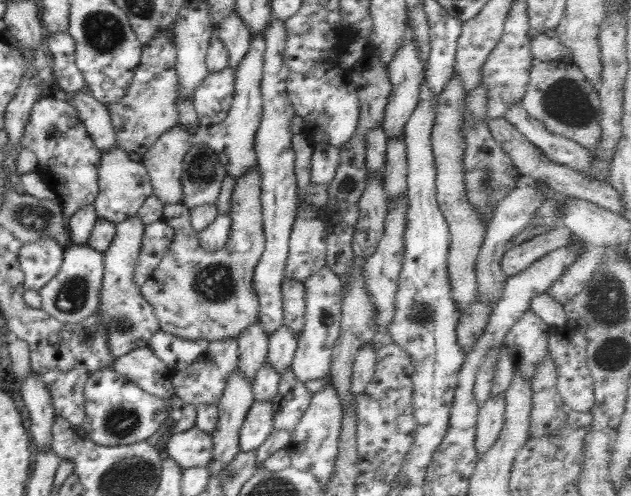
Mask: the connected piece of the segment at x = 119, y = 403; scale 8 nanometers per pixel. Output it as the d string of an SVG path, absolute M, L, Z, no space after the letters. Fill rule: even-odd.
M109 366L91 373L85 382L84 398L86 419L81 428L88 439L102 446L146 441L163 425L170 409L164 399L143 391Z

